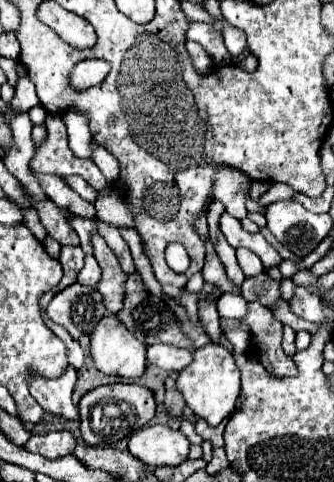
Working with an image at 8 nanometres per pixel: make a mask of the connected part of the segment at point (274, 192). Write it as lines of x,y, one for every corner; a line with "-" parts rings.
271,183
269,189
257,199
259,205
271,205
275,201
281,201
281,199
291,199
295,193
293,187
285,185
285,183

